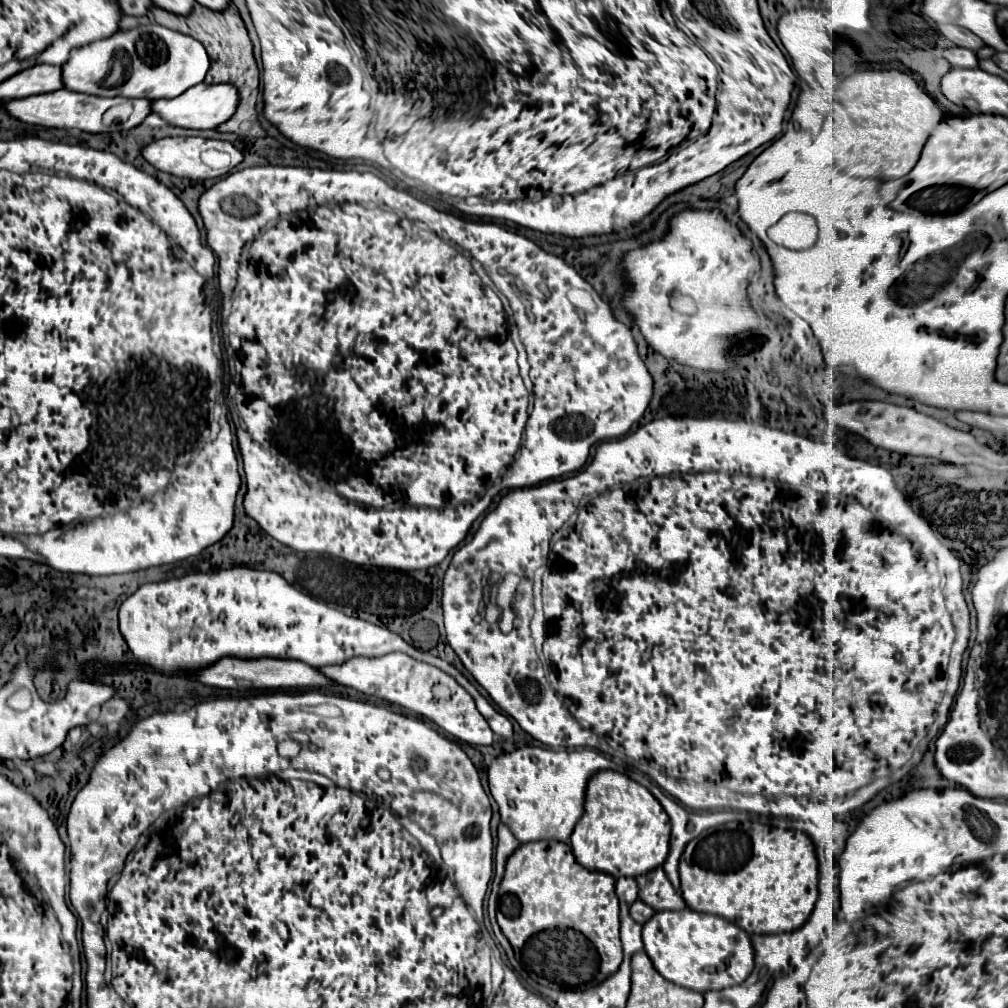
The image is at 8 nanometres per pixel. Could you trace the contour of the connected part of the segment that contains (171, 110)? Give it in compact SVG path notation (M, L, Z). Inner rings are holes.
M196 84L190 90L182 92L176 98L168 98L168 100L152 100L150 110L154 114L158 114L164 122L168 122L170 126L180 126L180 128L198 128L198 130L208 130L208 128L216 128L218 124L226 122L238 106L238 94L234 86L228 84Z

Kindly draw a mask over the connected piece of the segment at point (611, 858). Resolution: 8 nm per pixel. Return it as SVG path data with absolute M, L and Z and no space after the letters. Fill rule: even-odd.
M600 770L596 772L586 786L586 800L584 800L584 814L578 820L572 836L570 836L572 852L576 854L576 860L588 868L588 870L600 870L614 878L620 876L640 876L656 866L662 866L668 856L670 846L670 818L664 814L664 808L660 802L638 782L630 780L626 774L620 774L616 770Z

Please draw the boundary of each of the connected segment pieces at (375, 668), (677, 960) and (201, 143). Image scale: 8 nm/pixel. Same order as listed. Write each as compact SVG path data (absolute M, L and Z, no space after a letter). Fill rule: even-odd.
M394 652L394 654L380 656L380 658L358 656L338 666L336 664L322 666L320 674L336 684L356 688L358 692L378 696L382 700L408 708L416 714L422 714L430 718L432 722L436 722L444 732L468 744L492 744L494 742L494 734L488 722L484 722L482 714L476 710L474 698L452 676L448 676L440 668L434 668L432 664L414 660L408 654Z
M690 908L656 912L648 924L642 926L642 942L654 968L666 980L702 994L736 986L744 982L754 968L754 948L744 930L720 916L700 914Z
M162 138L162 140L154 140L148 146L142 148L142 156L160 172L172 174L172 176L180 176L180 178L190 178L190 180L206 180L206 178L218 178L228 174L234 166L238 166L242 162L242 152L236 150L230 142L224 140L206 140L206 138ZM206 150L216 150L222 154L230 156L230 164L222 166L222 168L212 168L202 160L202 152Z

